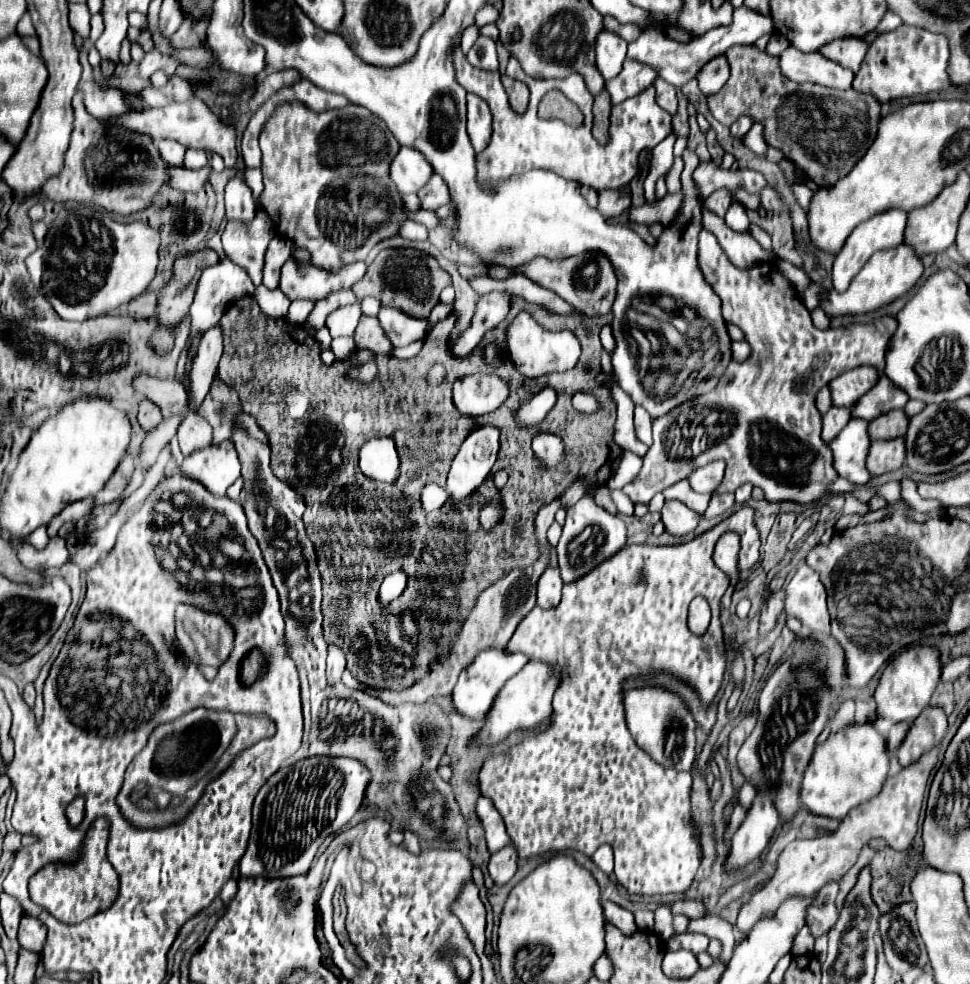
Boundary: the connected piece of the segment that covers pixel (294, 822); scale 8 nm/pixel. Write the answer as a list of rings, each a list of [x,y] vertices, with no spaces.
[[[313,756],[279,768],[255,798],[251,838],[239,862],[239,876],[293,878],[305,874],[321,842],[355,816],[369,782],[369,768],[345,756]]]

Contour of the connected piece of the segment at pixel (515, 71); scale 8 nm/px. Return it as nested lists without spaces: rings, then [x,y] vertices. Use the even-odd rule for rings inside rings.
[[[459,46],[453,48],[453,66],[457,72],[457,82],[471,94],[483,98],[489,104],[489,110],[493,114],[493,138],[489,146],[477,156],[477,172],[479,178],[485,180],[487,184],[493,184],[501,178],[509,178],[521,170],[551,170],[557,172],[559,176],[565,176],[567,180],[573,180],[581,186],[589,186],[595,190],[617,190],[623,186],[629,186],[629,182],[637,176],[639,172],[639,154],[643,150],[655,148],[667,134],[671,134],[671,114],[661,110],[655,102],[655,88],[649,86],[641,94],[617,104],[611,108],[611,128],[609,128],[609,144],[601,146],[593,136],[591,136],[591,126],[593,126],[593,96],[585,88],[585,82],[579,74],[571,74],[567,78],[559,80],[535,80],[527,76],[519,62],[515,58],[509,60],[507,74],[513,80],[519,80],[527,84],[531,92],[529,100],[529,110],[521,116],[515,114],[505,100],[505,90],[499,78],[497,70],[479,70],[473,68]],[[549,90],[559,90],[563,92],[585,116],[583,126],[571,128],[563,124],[561,120],[539,120],[537,118],[537,104],[547,94]]]

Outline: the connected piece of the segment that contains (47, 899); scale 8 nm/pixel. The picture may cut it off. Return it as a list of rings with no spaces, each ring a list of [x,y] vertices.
[[[97,818],[87,836],[83,858],[75,865],[53,864],[45,866],[29,880],[29,893],[31,900],[43,906],[49,914],[53,914],[63,924],[79,924],[85,920],[85,910],[89,910],[89,918],[98,912],[107,910],[117,894],[119,894],[119,878],[113,866],[107,860],[107,842],[109,842],[109,820]]]

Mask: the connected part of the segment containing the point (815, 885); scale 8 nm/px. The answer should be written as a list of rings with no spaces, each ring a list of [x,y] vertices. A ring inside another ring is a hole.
[[[939,746],[931,748],[931,752],[935,752],[935,756],[925,754],[925,756],[921,756],[921,760],[903,768],[897,776],[887,778],[885,784],[883,784],[883,790],[873,800],[853,808],[847,814],[847,818],[841,820],[841,824],[835,832],[817,836],[813,840],[791,842],[779,856],[779,866],[777,866],[775,876],[763,888],[759,888],[751,896],[749,902],[743,904],[743,908],[739,912],[739,918],[737,918],[737,930],[745,936],[761,916],[773,914],[775,908],[787,896],[793,896],[793,894],[811,896],[813,892],[823,888],[827,882],[841,880],[841,876],[845,876],[847,870],[851,870],[853,864],[857,862],[859,852],[873,838],[885,840],[887,846],[893,848],[893,850],[907,850],[911,846],[913,838],[915,838],[915,832],[917,832],[923,794],[925,794],[925,788],[927,788],[929,772],[933,770],[933,766],[939,760]]]

